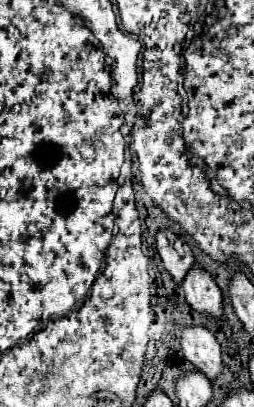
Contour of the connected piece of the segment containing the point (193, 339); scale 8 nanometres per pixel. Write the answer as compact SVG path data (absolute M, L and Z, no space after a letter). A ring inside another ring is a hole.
M188 326L182 330L182 352L196 370L200 370L208 380L216 380L224 368L220 344L216 336L204 326Z

